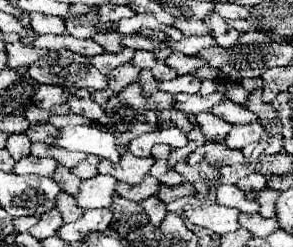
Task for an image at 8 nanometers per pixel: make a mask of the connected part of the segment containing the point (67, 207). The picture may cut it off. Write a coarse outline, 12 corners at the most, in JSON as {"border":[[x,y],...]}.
{"border":[[61,193],[59,211],[63,221],[75,221],[85,211],[75,203],[75,197]]}

